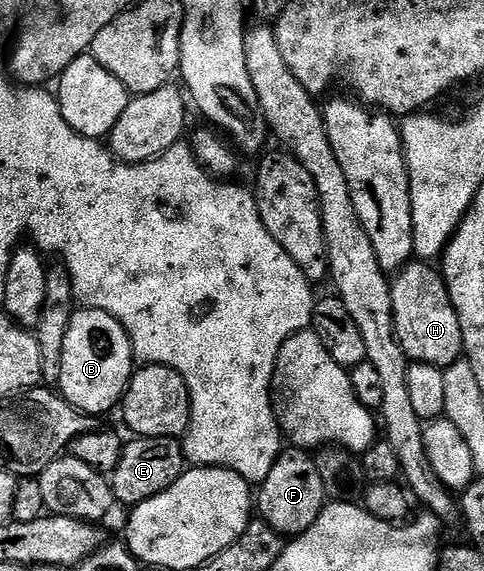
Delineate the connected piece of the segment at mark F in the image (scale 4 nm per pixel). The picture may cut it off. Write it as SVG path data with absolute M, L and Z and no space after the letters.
M308 451L281 452L274 463L270 475L266 475L264 484L258 489L258 513L267 525L275 527L282 535L299 535L305 528L314 524L322 508L322 490L320 476L313 454Z

